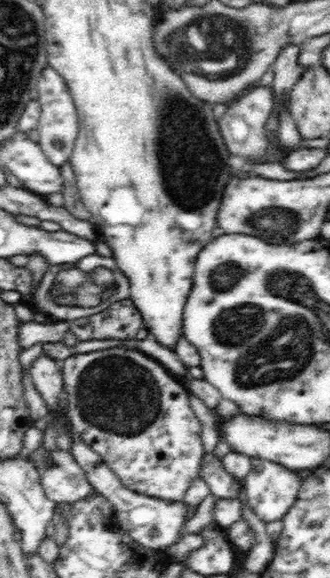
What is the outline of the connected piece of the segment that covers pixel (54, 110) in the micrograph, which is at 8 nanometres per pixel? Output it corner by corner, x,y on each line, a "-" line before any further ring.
49,65
42,71
35,91
38,92
38,101
41,105
41,114
37,125
39,144
42,151
49,158
50,163
61,167
69,161
78,135
78,112
74,100
70,95
64,78

